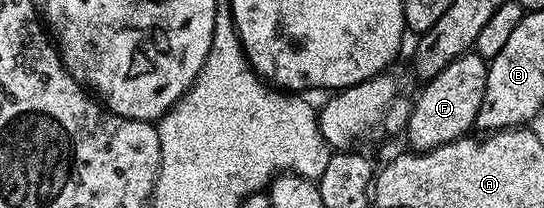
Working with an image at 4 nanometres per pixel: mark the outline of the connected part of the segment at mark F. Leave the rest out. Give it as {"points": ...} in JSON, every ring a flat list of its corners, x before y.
{"points":[[471,51,452,59,440,75,436,75,431,81,425,82,421,87,422,94,419,95,418,101,413,102,410,110,410,118,406,120,404,137,410,140,409,148,414,151,425,151,435,149,444,143,452,143,456,139,467,136,474,129,474,120,480,111,480,103,484,103,484,87,488,79,488,61,485,57,479,57,477,53]]}

